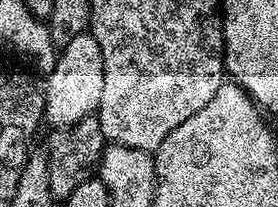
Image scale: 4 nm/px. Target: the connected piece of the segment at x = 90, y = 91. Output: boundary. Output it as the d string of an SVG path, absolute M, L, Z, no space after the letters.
M91 33L74 37L70 45L66 45L57 54L54 69L46 77L48 87L44 93L44 119L49 128L69 127L82 121L88 115L96 115L102 101L102 49L98 49L98 41Z

